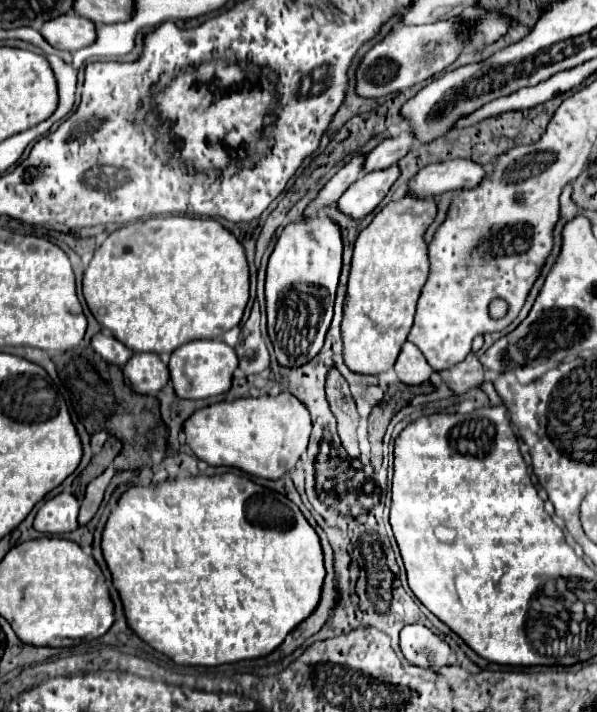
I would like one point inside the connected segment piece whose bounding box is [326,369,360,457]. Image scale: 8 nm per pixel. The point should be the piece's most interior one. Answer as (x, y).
(338, 393)

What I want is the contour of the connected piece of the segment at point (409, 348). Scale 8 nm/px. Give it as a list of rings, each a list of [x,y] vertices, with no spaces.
[[[406,341],[402,345],[402,351],[394,363],[394,371],[396,371],[398,379],[406,385],[420,385],[420,383],[428,381],[430,375],[434,373],[434,369],[428,365],[428,361],[420,353],[420,349],[410,341]]]

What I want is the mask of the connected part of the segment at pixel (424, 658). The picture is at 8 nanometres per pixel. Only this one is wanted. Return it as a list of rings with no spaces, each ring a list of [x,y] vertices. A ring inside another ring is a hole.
[[[406,625],[400,633],[400,647],[404,657],[418,667],[430,669],[432,661],[446,665],[446,643],[424,625]]]

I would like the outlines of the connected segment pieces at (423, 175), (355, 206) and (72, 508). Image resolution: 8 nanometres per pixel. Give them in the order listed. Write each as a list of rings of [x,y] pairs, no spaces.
[[[452,159],[420,169],[410,189],[418,197],[436,197],[454,189],[474,189],[486,175],[484,167],[470,159]]]
[[[392,165],[386,171],[374,171],[354,181],[338,199],[338,209],[350,219],[364,219],[386,197],[390,185],[398,179],[400,169]]]
[[[58,493],[56,497],[48,499],[36,519],[34,519],[34,529],[42,533],[68,533],[78,527],[78,509],[80,503],[72,493]]]

